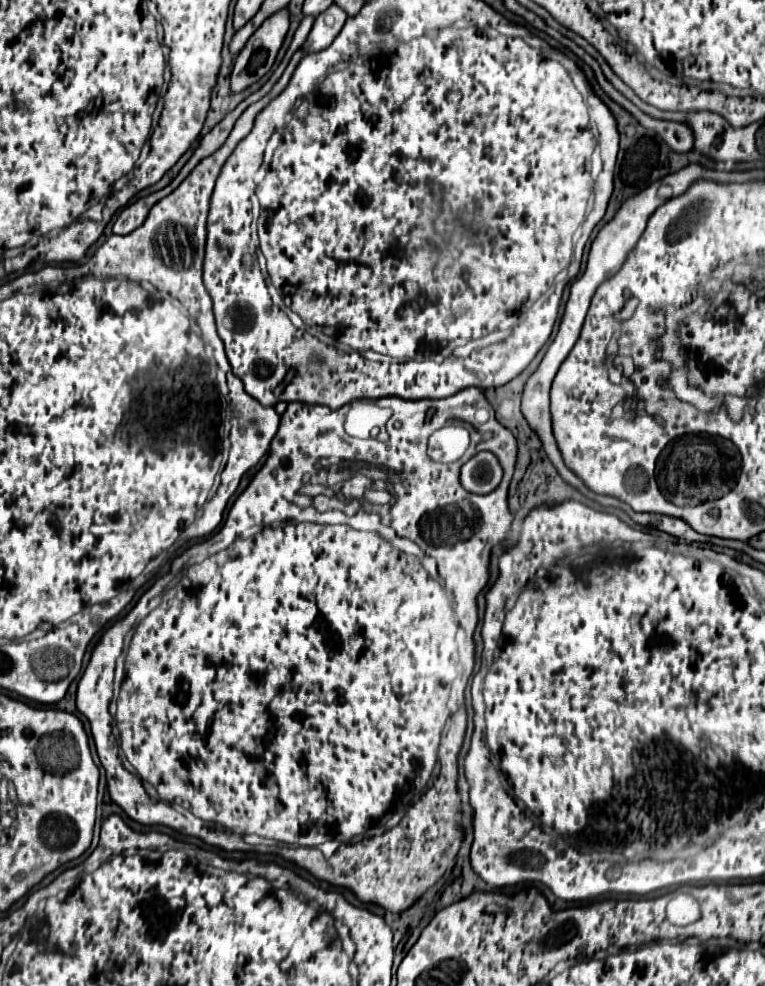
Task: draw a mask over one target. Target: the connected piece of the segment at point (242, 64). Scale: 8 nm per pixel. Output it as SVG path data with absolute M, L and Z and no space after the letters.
M287 8L269 16L257 32L247 40L245 48L239 52L233 72L231 72L231 92L239 94L269 72L277 52L289 30L289 12Z

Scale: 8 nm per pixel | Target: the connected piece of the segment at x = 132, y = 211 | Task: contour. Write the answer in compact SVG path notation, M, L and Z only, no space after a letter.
M171 182L165 190L155 192L155 194L151 194L151 196L145 196L145 198L139 198L137 202L129 204L127 208L123 208L121 214L117 216L115 224L113 224L113 232L115 232L115 234L129 234L129 232L133 232L135 228L139 228L139 226L143 224L147 212L151 210L151 206L153 206L155 202L159 202L163 196L167 196L175 186L177 186L177 184Z

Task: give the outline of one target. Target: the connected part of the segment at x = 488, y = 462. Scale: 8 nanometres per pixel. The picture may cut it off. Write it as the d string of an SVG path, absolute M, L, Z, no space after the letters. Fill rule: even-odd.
M477 452L461 468L461 486L473 494L489 494L501 482L503 470L493 452Z

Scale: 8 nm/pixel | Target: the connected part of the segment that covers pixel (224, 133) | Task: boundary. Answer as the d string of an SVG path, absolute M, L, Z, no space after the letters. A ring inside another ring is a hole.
M227 114L211 132L207 132L203 138L201 138L201 142L199 142L199 146L195 148L195 152L193 152L193 156L191 156L191 160L183 166L183 170L181 172L191 172L203 158L207 158L209 154L213 154L217 148L221 148L223 146L223 142L227 140L227 136L229 136L229 132L233 130L233 124L235 124L235 120L237 120L239 116L237 114Z

